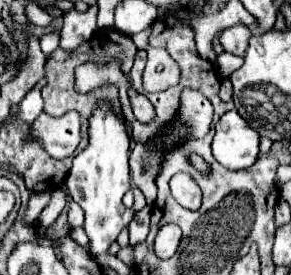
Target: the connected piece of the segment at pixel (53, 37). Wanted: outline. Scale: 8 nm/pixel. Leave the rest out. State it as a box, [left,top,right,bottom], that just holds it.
[40,33,60,57]

